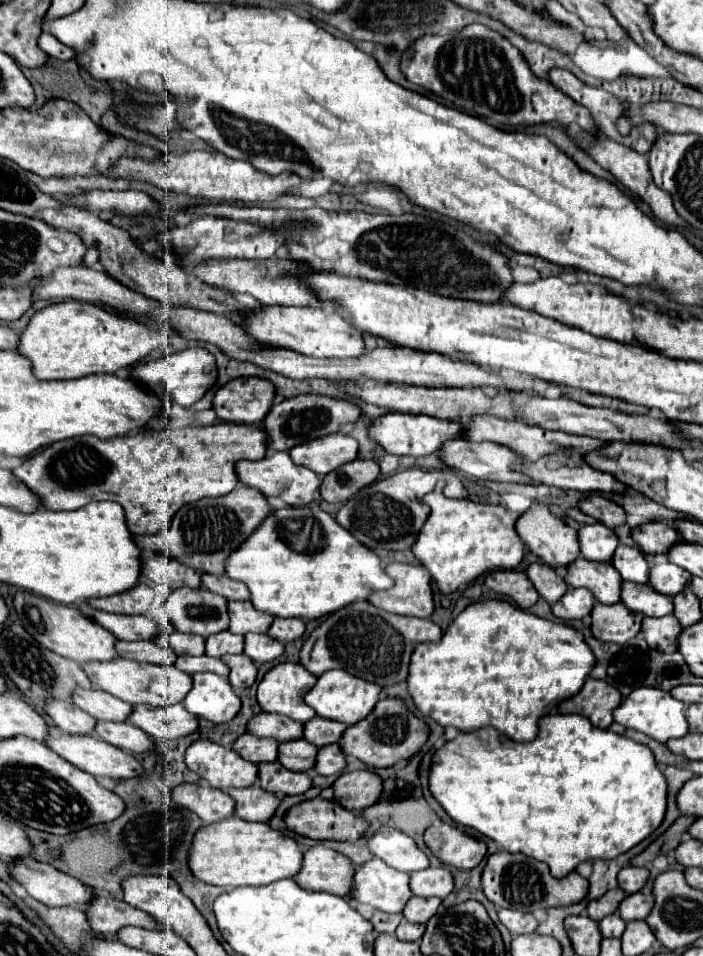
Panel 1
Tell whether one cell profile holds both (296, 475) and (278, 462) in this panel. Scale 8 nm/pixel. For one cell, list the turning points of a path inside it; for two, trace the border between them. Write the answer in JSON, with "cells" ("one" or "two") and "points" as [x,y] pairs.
{"cells":"one","points":[[286,469]]}

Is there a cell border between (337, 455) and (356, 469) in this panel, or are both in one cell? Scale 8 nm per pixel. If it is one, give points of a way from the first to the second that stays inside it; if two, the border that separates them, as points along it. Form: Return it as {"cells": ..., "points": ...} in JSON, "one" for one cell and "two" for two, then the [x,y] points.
{"cells":"two","points":[[322,477],[325,477],[329,472],[335,471],[337,468],[343,466],[343,464],[347,464],[347,462],[355,460],[355,458],[358,457]]}

